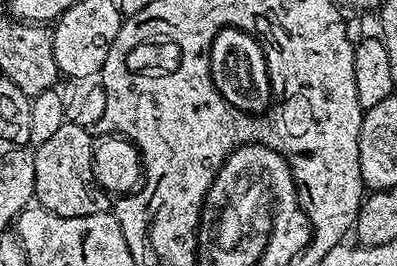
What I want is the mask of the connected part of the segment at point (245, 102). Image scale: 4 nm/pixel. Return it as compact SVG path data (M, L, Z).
M222 28L212 43L210 54L212 84L238 110L245 114L267 113L272 100L272 85L268 83L268 67L260 43L241 28Z

